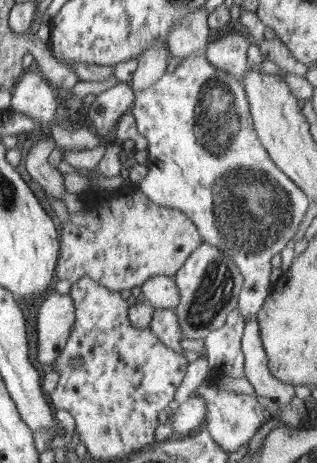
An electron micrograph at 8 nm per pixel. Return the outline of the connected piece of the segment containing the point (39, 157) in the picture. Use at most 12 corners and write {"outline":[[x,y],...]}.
{"outline":[[47,134],[29,150],[25,168],[48,195],[62,200],[63,174],[48,163]]}

